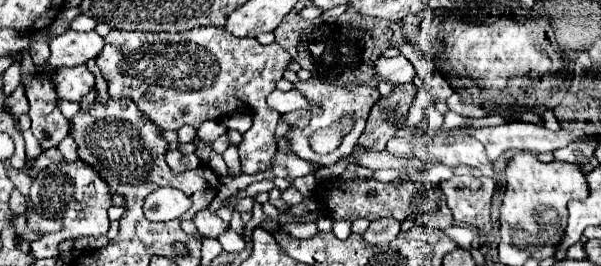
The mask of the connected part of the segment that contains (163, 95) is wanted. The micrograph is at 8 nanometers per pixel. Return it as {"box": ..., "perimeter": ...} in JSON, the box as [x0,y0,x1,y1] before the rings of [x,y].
{"box":[98,27,292,173],"perimeter":[[[196,27],[196,29],[190,29],[190,31],[182,31],[182,33],[140,33],[140,31],[116,31],[112,29],[106,37],[104,37],[104,49],[102,53],[98,55],[98,67],[108,83],[108,89],[110,89],[110,97],[112,99],[118,99],[118,97],[130,97],[138,107],[140,111],[144,111],[150,121],[154,121],[160,129],[178,129],[182,125],[192,125],[192,127],[200,127],[200,123],[204,123],[206,119],[220,119],[224,117],[226,113],[230,111],[236,111],[244,105],[244,109],[252,111],[252,127],[243,134],[243,140],[238,145],[240,161],[242,161],[242,173],[258,173],[258,171],[266,171],[272,167],[272,159],[274,159],[274,153],[276,153],[276,139],[274,139],[274,131],[276,131],[276,123],[280,119],[280,115],[276,111],[272,111],[268,105],[266,105],[266,97],[268,93],[272,93],[276,87],[274,83],[278,79],[282,79],[282,73],[288,65],[292,57],[278,45],[278,43],[270,43],[270,45],[260,45],[256,39],[238,39],[238,37],[232,37],[230,33],[226,33],[222,27]]]}

